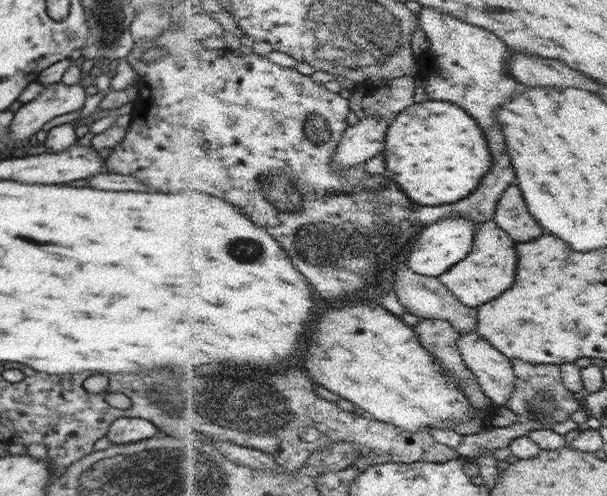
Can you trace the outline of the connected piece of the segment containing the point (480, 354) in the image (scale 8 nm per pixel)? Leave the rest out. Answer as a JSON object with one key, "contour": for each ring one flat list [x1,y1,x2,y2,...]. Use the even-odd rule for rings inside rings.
{"contour":[[479,331,463,335,460,350,488,397,499,407,508,406,518,380,514,360,484,339]]}

